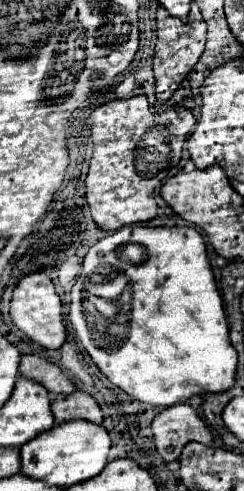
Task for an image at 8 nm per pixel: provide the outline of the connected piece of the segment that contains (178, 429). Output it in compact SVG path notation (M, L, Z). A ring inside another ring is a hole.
M178 403L160 411L152 421L154 445L164 461L176 461L188 441L212 443L212 433L190 405Z

